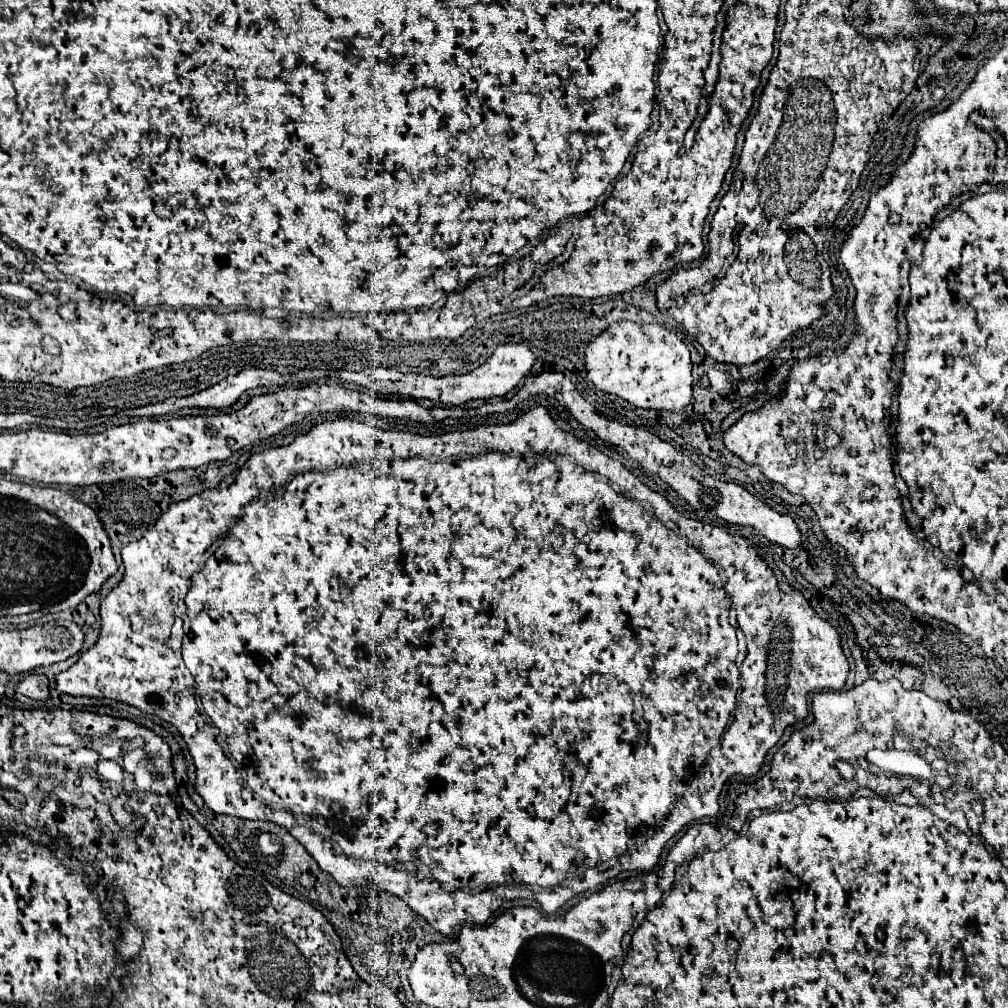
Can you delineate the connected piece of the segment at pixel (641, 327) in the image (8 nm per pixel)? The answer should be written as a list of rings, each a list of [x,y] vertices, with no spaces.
[[[616,322],[588,346],[584,364],[588,378],[602,392],[616,394],[638,408],[682,410],[692,398],[692,360],[688,346],[660,324]]]

